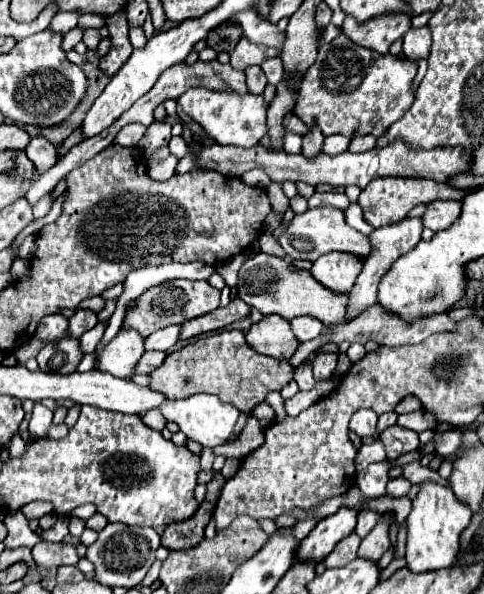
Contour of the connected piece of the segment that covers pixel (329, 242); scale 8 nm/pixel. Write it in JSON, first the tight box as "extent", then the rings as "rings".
{"extent":[278,206,372,262],"rings":[[[318,206],[314,210],[306,210],[302,214],[296,214],[292,218],[292,222],[278,236],[278,244],[282,246],[286,256],[290,256],[292,260],[310,260],[310,262],[318,260],[322,254],[332,252],[332,250],[352,252],[352,254],[358,254],[358,256],[364,256],[364,258],[372,250],[368,236],[364,236],[358,230],[350,228],[344,222],[342,210],[330,208],[330,206]]]}

